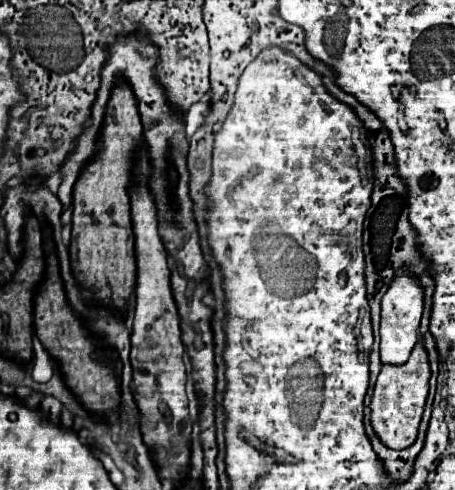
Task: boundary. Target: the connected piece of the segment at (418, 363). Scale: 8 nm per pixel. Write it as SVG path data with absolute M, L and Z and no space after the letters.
M418 339L406 363L398 367L382 365L380 377L374 387L370 409L372 409L372 427L382 439L382 443L388 445L390 449L406 449L414 443L420 417L424 411L424 403L428 397L428 381L430 381L430 363L428 363L428 353L424 349L422 339Z

